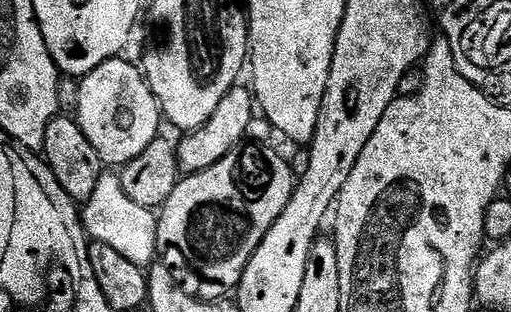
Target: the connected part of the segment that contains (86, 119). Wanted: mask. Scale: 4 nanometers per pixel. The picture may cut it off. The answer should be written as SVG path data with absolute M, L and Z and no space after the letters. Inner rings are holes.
M115 57L102 63L96 70L81 79L78 92L76 119L81 129L84 130L85 137L96 149L97 156L101 158L103 165L110 168L123 168L138 158L159 137L162 111L158 99L149 87L143 71L126 61L126 58Z

